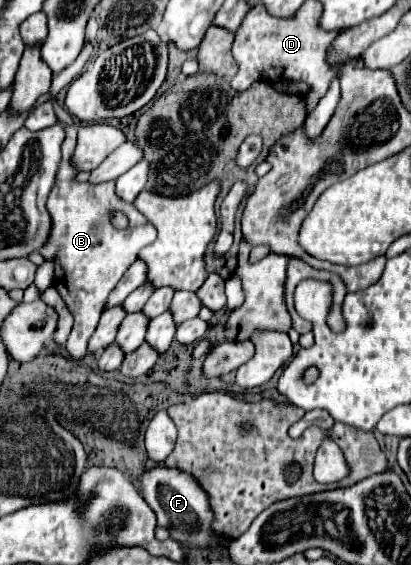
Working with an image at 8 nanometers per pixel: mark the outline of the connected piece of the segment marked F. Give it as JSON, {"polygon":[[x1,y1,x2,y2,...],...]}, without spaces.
{"polygon":[[156,466,152,470,146,470,144,476,140,478,140,492,148,506,154,510,158,516,158,524,168,528,170,536,178,542,192,542,198,548,204,546,216,546,212,540,216,534,210,530,210,524,214,520,210,504,208,504,208,494,188,476,186,472,180,472,176,468,166,468,166,466]]}

